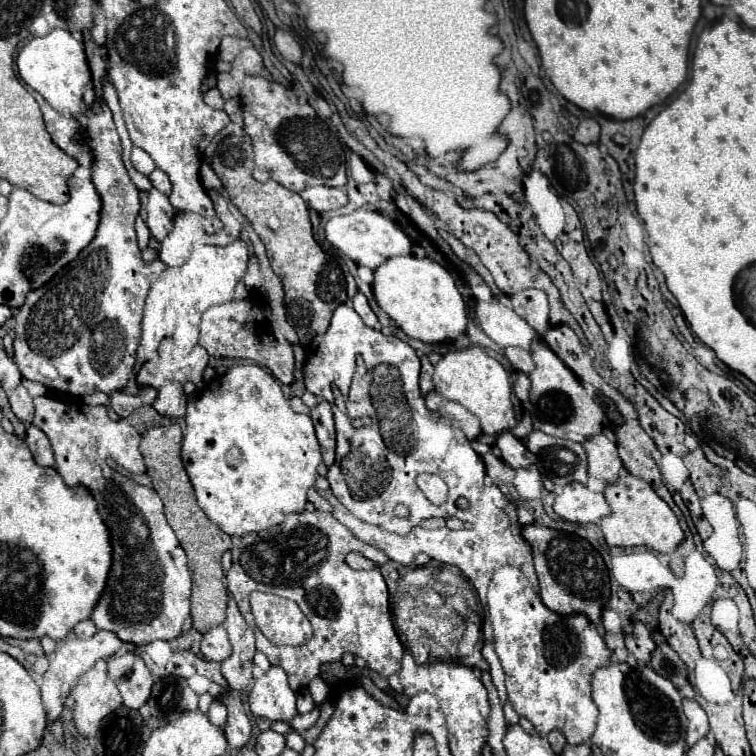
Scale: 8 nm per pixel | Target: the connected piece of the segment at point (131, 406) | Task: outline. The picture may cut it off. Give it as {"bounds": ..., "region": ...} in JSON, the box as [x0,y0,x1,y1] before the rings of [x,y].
{"bounds":[111,390,155,418],"region":[[[147,390],[141,396],[133,396],[133,394],[125,394],[125,392],[113,392],[111,394],[111,408],[121,416],[127,418],[133,410],[137,410],[143,404],[151,404],[155,398],[155,390]]]}

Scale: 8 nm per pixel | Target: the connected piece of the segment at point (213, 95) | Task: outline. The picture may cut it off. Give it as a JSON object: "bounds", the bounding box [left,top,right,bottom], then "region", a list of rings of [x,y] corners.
{"bounds":[203,88,223,110],"region":[[[211,88],[209,92],[205,92],[205,94],[203,94],[203,102],[205,102],[207,106],[215,108],[215,110],[221,110],[221,108],[223,108],[223,98],[221,98],[221,94],[219,94],[217,88]]]}

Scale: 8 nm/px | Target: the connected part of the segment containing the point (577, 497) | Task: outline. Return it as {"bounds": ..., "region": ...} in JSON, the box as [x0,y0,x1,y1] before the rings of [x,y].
{"bounds":[553,482,609,524],"region":[[[571,482],[557,490],[553,510],[559,518],[575,524],[599,524],[609,514],[609,504],[603,494],[595,494],[583,484]]]}

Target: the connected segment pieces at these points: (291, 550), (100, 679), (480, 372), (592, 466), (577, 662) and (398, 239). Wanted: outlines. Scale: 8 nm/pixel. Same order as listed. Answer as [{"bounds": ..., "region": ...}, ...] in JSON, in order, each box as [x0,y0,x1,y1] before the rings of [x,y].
[{"bounds":[225,510,404,692],"region":[[[319,510],[289,514],[279,526],[241,536],[239,544],[231,550],[233,566],[225,576],[225,584],[251,628],[255,628],[255,622],[247,598],[255,590],[295,600],[299,608],[307,612],[307,618],[315,628],[313,638],[301,646],[271,644],[255,630],[257,650],[263,652],[271,664],[277,664],[287,672],[289,686],[295,692],[320,674],[323,662],[339,660],[345,652],[361,656],[383,678],[389,678],[401,668],[404,648],[392,620],[386,582],[379,566],[371,570],[349,568],[345,564],[345,554],[351,550],[375,564],[385,564],[385,560],[389,560],[385,552],[357,540],[333,518],[333,514]]]},{"bounds":[71,660,123,738],"region":[[[105,660],[97,662],[91,670],[87,670],[87,672],[77,680],[75,688],[71,690],[71,698],[75,700],[75,706],[73,706],[73,722],[75,722],[75,728],[79,730],[81,736],[87,736],[87,738],[97,736],[103,718],[123,706],[121,694],[119,694],[115,682],[113,682],[113,680],[109,678],[109,674],[107,674],[107,662],[105,662]]]},{"bounds":[433,346,517,434],"region":[[[479,346],[447,352],[435,366],[433,384],[439,394],[463,404],[469,412],[473,412],[481,420],[481,430],[485,434],[499,434],[503,430],[511,430],[517,424],[507,370],[495,358],[487,356]]]},{"bounds":[583,434,623,484],"region":[[[597,434],[587,438],[583,446],[587,452],[587,474],[607,480],[607,484],[615,482],[619,472],[623,470],[623,464],[617,456],[617,446],[613,438],[605,434]]]},{"bounds":[487,566,609,744],"region":[[[503,566],[499,568],[493,578],[487,592],[487,604],[493,624],[493,648],[501,660],[501,666],[505,670],[505,684],[507,684],[507,696],[513,704],[515,712],[519,716],[525,716],[533,722],[539,736],[547,736],[551,730],[563,732],[569,744],[585,744],[595,732],[597,722],[597,706],[591,700],[591,678],[593,670],[609,664],[609,648],[599,632],[599,626],[591,622],[585,614],[573,612],[573,614],[557,614],[549,610],[539,594],[529,584],[527,576],[521,574],[515,566]]]},{"bounds":[325,208,411,270],"region":[[[363,208],[351,212],[351,214],[345,214],[345,216],[333,216],[325,224],[325,236],[347,258],[351,258],[357,264],[363,264],[363,266],[367,266],[371,270],[375,270],[381,262],[385,262],[391,256],[411,252],[409,236],[391,218],[387,218],[387,216],[379,214],[379,212],[363,210]]]}]

